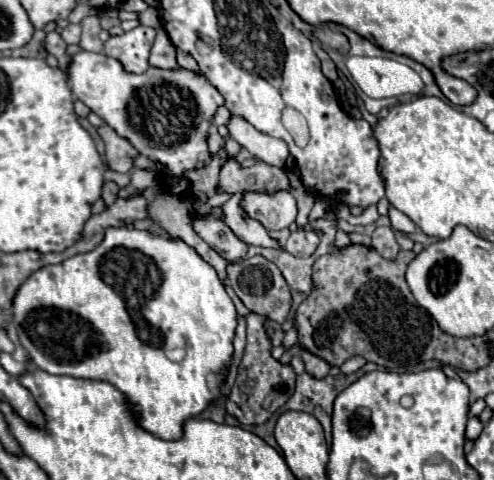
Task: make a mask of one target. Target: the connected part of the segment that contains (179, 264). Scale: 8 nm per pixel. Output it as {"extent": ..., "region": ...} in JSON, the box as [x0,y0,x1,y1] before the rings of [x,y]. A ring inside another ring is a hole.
{"extent":[12,227,236,441],"region":[[[110,227],[104,235],[104,241],[90,253],[82,253],[82,255],[76,255],[76,257],[70,257],[58,265],[48,265],[48,267],[42,267],[40,271],[32,273],[30,279],[18,289],[16,297],[14,297],[14,313],[12,313],[12,323],[18,331],[18,339],[22,343],[22,347],[30,353],[32,361],[46,373],[50,375],[70,375],[70,377],[76,377],[76,379],[98,379],[98,381],[108,381],[112,383],[114,387],[118,387],[122,393],[128,395],[128,399],[132,401],[134,409],[138,411],[140,419],[142,419],[142,427],[150,433],[154,433],[156,437],[160,439],[166,439],[166,441],[176,441],[182,437],[182,425],[186,419],[192,419],[196,415],[200,415],[208,403],[212,403],[216,397],[218,397],[218,391],[220,391],[220,385],[224,383],[226,375],[224,371],[228,371],[230,363],[232,363],[232,353],[234,353],[234,347],[232,347],[232,339],[234,339],[234,329],[236,329],[236,309],[234,309],[234,303],[232,299],[228,297],[222,281],[218,279],[216,271],[192,249],[188,247],[184,241],[180,239],[162,239],[162,237],[156,237],[148,231],[138,231],[134,227]],[[172,349],[180,349],[184,351],[184,357],[182,361],[178,359],[170,359],[168,351]],[[210,373],[214,375],[214,389],[210,385]]]}

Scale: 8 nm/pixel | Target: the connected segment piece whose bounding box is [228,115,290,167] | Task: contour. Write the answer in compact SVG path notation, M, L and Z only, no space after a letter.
M232 115L228 129L232 133L232 137L244 147L248 149L256 159L274 165L274 167L286 167L286 159L288 159L288 145L276 137L270 137L266 133L260 133L258 129L254 129L252 125L248 125L248 121L244 121L242 117Z

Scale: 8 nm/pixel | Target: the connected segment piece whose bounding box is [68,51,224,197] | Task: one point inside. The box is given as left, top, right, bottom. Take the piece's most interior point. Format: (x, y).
(165, 113)

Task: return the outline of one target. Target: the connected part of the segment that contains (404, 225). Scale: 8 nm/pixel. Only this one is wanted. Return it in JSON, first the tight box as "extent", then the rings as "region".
{"extent":[388,205,416,233],"region":[[[390,205],[390,209],[388,209],[388,219],[390,219],[390,223],[392,223],[392,229],[396,229],[396,231],[402,231],[402,233],[414,233],[414,229],[416,229],[416,225],[404,215],[404,213],[400,213],[396,207],[392,207]]]}

